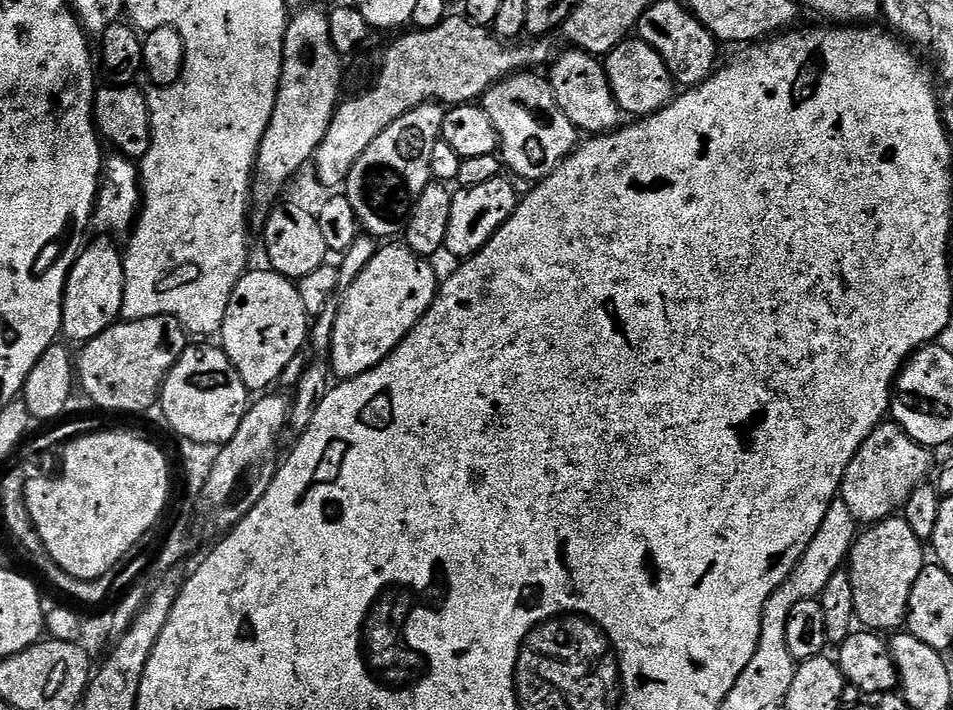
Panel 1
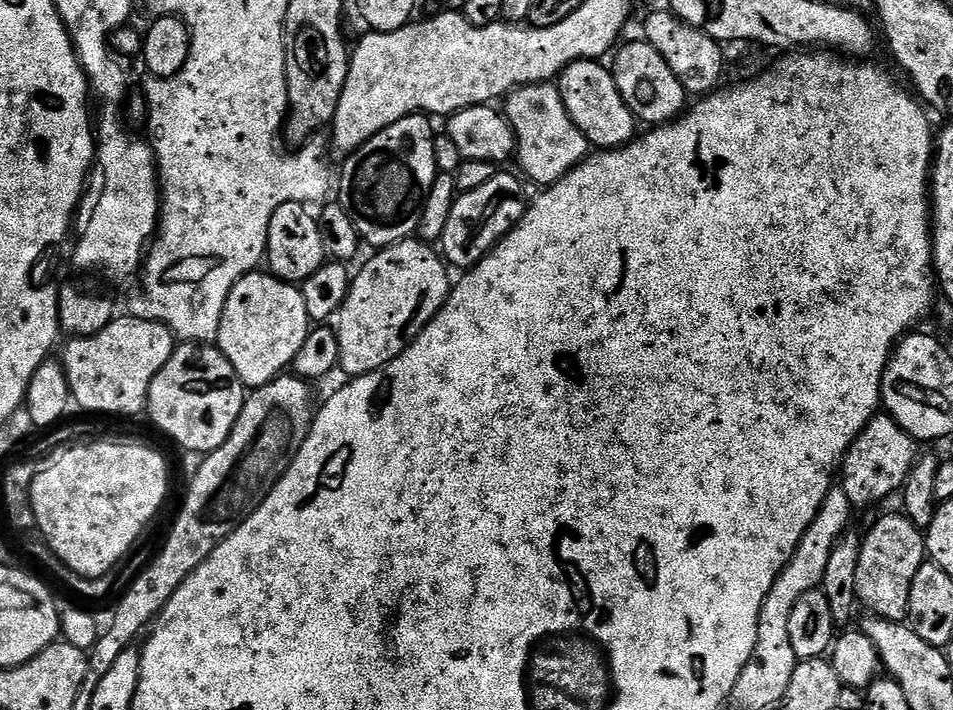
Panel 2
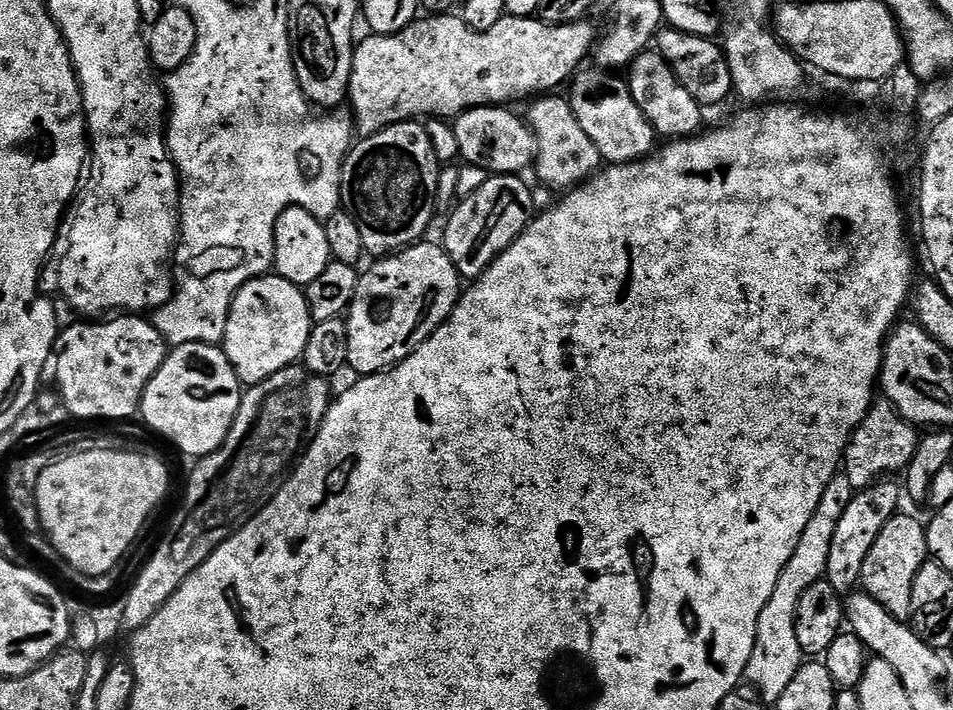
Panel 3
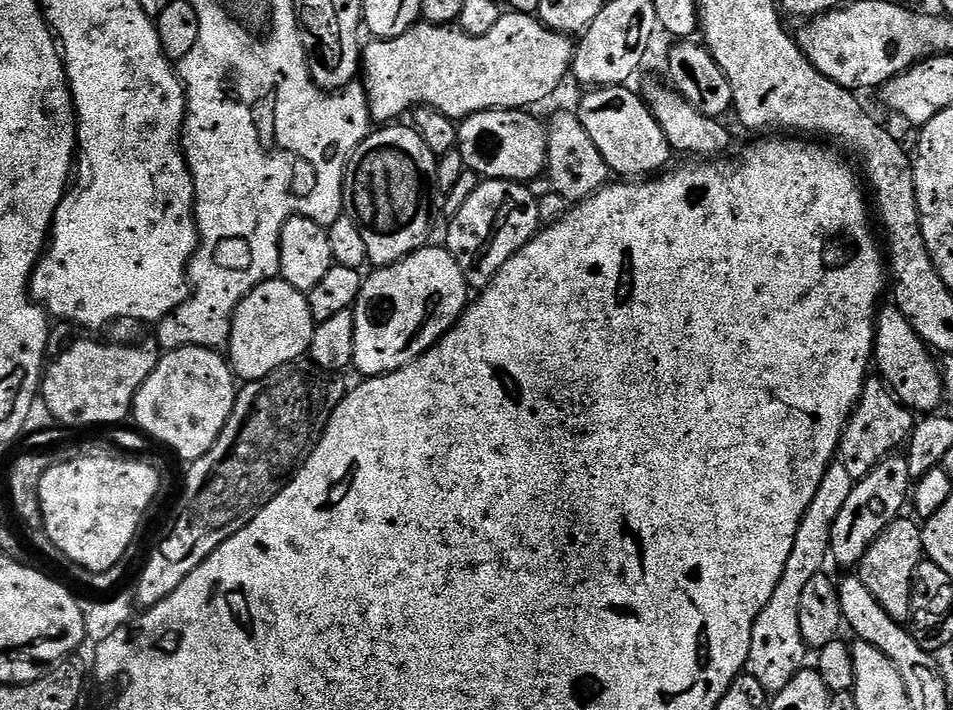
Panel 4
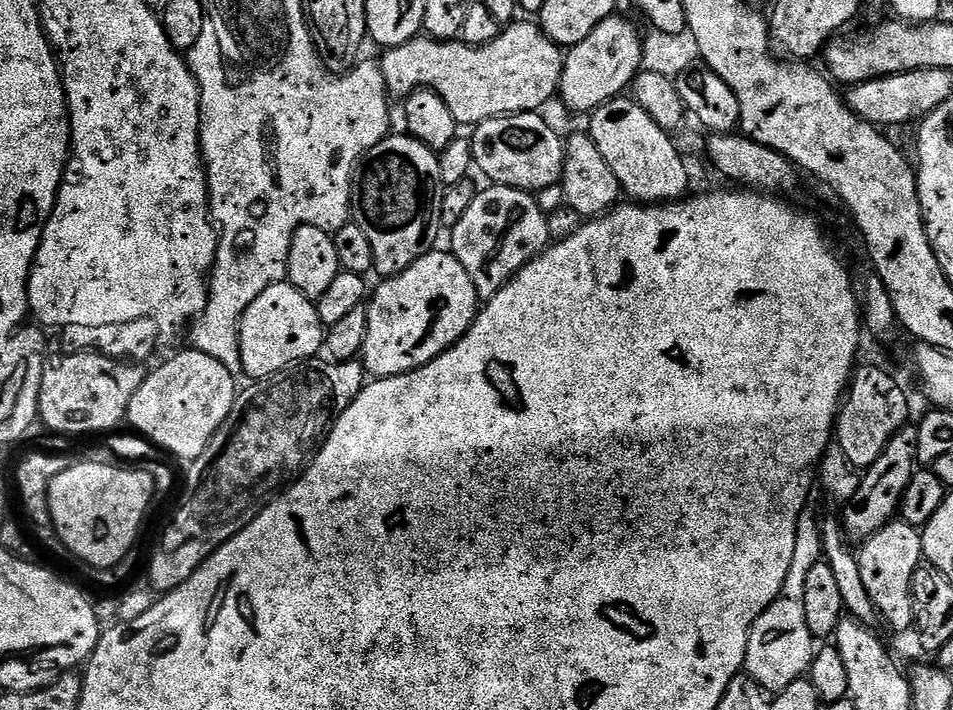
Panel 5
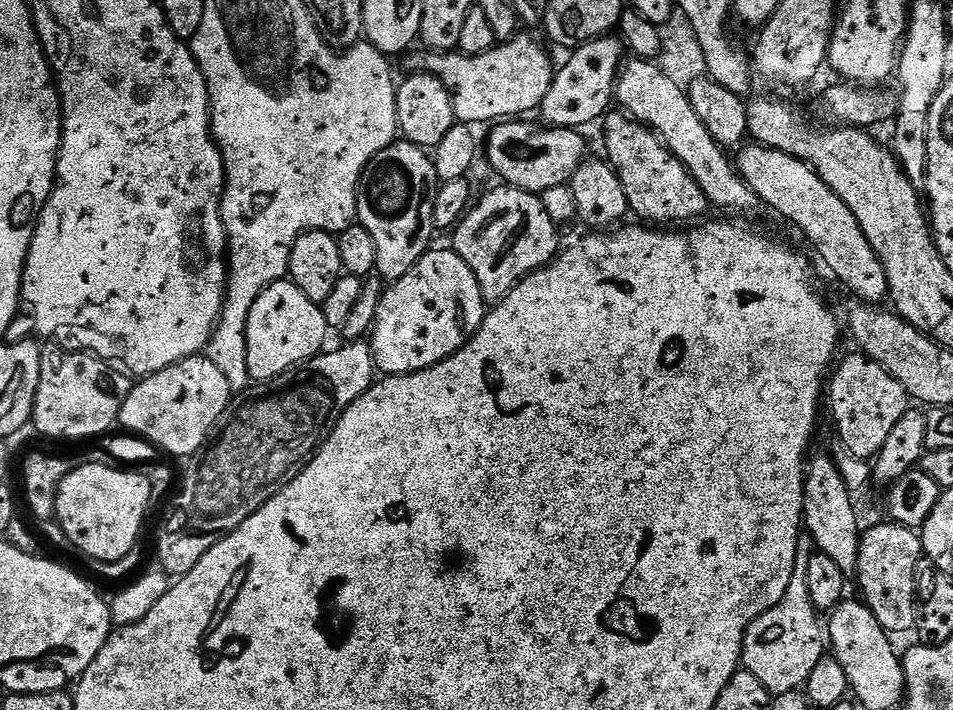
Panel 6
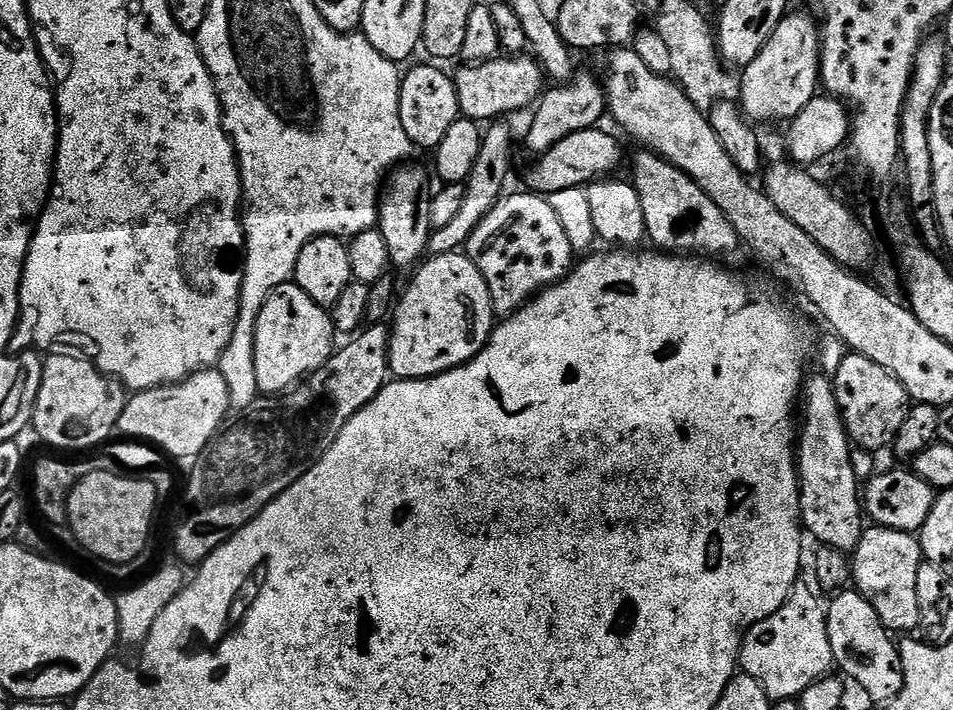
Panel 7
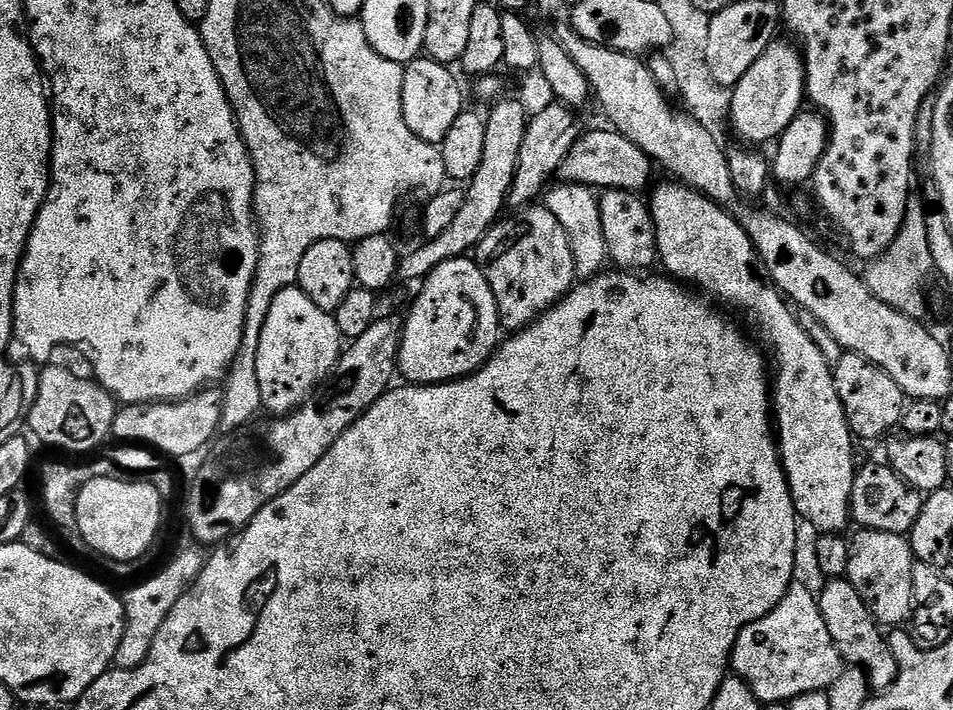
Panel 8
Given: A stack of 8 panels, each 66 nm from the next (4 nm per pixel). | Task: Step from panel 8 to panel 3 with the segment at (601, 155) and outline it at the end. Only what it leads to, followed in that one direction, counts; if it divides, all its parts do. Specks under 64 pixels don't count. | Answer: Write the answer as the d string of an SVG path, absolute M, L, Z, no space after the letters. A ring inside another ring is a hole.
M489 106L487 108L472 108L469 112L462 112L455 117L454 127L458 134L458 150L460 160L464 164L482 166L490 174L510 176L523 173L523 168L531 169L536 158L536 146L532 138L532 133L525 121L520 120L512 113L513 109L508 106Z

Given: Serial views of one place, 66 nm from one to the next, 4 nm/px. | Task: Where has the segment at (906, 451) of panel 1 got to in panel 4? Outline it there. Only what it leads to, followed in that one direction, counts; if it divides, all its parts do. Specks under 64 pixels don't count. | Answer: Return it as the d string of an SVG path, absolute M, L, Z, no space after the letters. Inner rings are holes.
M869 378L864 381L860 401L844 428L840 439L838 462L846 466L852 481L866 478L874 466L878 466L887 456L907 445L918 423L912 409L907 408L892 392L891 386L883 378Z

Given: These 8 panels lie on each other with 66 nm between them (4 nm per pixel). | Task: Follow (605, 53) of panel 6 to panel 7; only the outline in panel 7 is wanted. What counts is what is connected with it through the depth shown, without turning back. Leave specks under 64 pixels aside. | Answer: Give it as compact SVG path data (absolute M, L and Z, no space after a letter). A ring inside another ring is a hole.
M577 71L567 82L552 86L556 88L549 87L539 97L535 105L536 113L532 116L532 125L528 128L528 148L536 152L535 154L548 152L550 146L562 142L562 138L578 130L597 127L601 123L600 119L606 116L608 97L604 94L603 83L599 79L595 80L588 72L579 72Z

